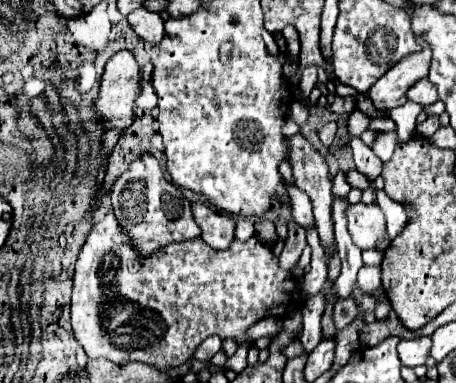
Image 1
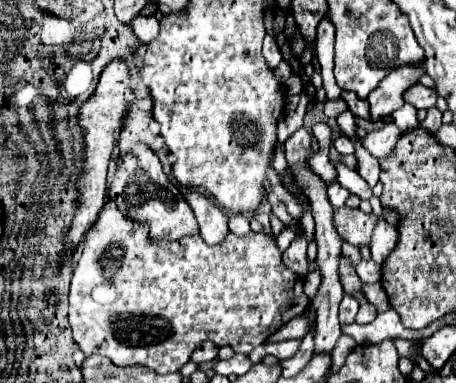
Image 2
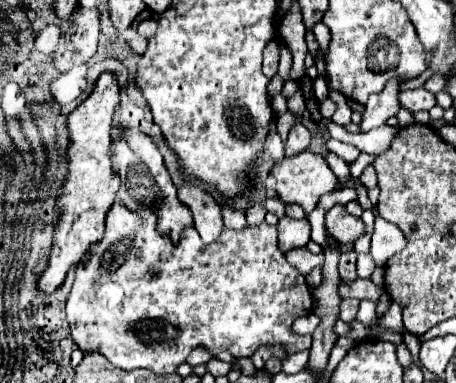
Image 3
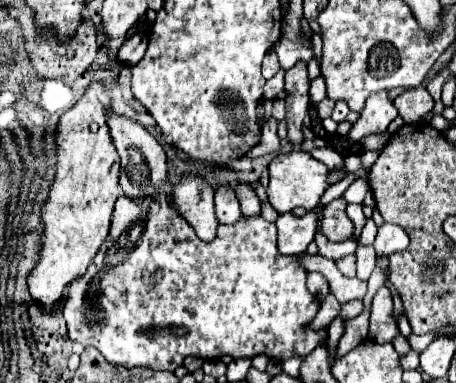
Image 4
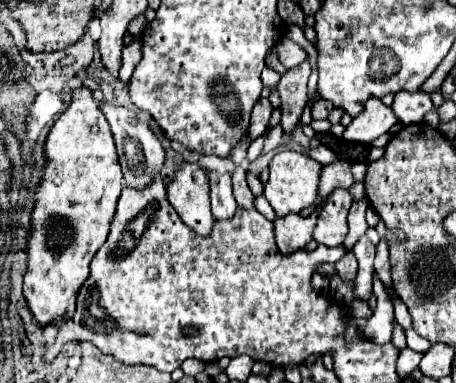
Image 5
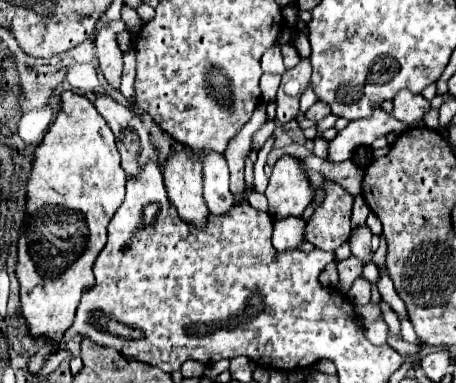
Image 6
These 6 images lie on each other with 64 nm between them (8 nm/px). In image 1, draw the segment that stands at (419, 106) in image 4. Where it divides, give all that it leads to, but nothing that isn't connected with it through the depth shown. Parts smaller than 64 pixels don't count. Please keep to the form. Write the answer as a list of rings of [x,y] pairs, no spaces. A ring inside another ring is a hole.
[[[420,80],[416,82],[408,92],[406,92],[408,100],[416,102],[416,104],[422,104],[422,106],[428,106],[428,104],[434,104],[438,100],[438,92],[436,92],[436,86],[432,86],[430,80]]]

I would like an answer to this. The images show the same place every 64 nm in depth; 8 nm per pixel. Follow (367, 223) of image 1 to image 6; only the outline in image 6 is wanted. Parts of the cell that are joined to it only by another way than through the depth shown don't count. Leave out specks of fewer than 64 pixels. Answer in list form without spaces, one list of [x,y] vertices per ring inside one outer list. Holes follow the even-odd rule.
[[[324,184],[324,200],[306,220],[304,240],[320,250],[334,252],[350,236],[350,214],[354,196],[350,196],[340,184]]]

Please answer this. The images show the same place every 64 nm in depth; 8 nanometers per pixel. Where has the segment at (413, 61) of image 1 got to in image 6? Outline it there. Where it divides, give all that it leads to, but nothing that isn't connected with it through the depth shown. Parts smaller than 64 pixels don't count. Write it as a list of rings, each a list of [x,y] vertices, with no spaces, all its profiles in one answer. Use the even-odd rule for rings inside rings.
[[[376,108],[372,118],[360,118],[350,122],[344,130],[336,134],[336,138],[328,144],[328,162],[346,162],[352,158],[358,146],[370,146],[376,138],[386,136],[388,132],[402,134],[408,126],[398,122],[394,116],[386,114],[384,110]]]

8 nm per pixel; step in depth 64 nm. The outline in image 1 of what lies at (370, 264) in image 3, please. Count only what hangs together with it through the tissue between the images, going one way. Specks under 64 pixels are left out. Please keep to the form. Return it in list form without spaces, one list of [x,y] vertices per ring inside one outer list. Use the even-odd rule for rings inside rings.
[[[362,266],[358,272],[358,284],[364,294],[372,294],[380,288],[380,266]]]

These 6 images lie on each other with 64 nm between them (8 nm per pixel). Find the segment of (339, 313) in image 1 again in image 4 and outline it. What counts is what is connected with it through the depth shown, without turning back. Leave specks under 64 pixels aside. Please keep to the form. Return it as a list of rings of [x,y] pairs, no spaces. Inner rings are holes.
[[[352,300],[352,302],[346,302],[346,304],[342,306],[340,316],[342,316],[342,320],[350,320],[350,318],[356,318],[362,310],[364,310],[362,300]]]

